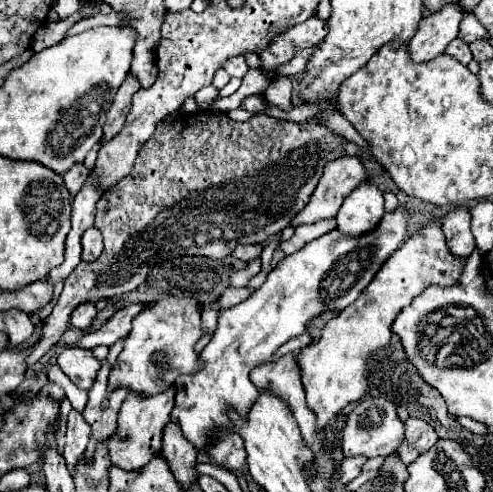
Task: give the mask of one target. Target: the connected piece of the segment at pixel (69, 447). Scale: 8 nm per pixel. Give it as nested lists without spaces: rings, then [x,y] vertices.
[[[70,411],[68,415],[68,431],[66,431],[66,449],[64,449],[64,459],[66,459],[66,467],[68,471],[74,475],[76,469],[76,461],[80,461],[86,443],[88,443],[88,435],[90,429],[86,427],[86,423],[82,421],[80,411]]]

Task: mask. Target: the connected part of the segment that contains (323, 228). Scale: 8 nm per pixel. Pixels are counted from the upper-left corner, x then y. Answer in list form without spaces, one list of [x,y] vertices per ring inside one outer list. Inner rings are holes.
[[[322,219],[322,221],[316,221],[316,223],[310,223],[310,225],[302,225],[294,231],[292,239],[290,241],[282,241],[280,243],[280,249],[286,253],[286,255],[292,255],[296,253],[298,249],[302,249],[306,243],[310,243],[312,239],[318,239],[322,237],[326,231],[332,231],[336,227],[336,221],[334,219]]]

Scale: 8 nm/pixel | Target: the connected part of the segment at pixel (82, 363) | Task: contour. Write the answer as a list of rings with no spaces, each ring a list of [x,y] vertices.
[[[70,347],[64,349],[56,363],[60,365],[60,369],[64,371],[64,375],[80,389],[90,389],[94,385],[96,373],[100,369],[100,361],[92,355],[90,349],[82,349],[82,347]]]

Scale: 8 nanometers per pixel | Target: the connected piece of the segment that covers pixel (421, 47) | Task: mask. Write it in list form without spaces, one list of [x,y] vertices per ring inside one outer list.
[[[446,5],[434,15],[422,17],[416,35],[408,43],[408,55],[412,63],[426,63],[440,53],[446,45],[458,37],[458,23],[464,19],[464,13],[456,5]]]

